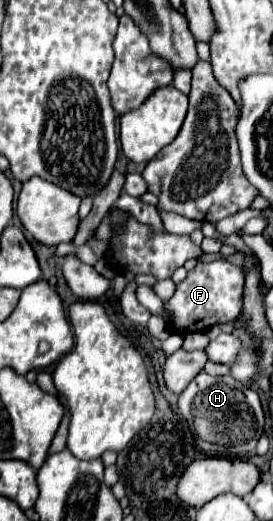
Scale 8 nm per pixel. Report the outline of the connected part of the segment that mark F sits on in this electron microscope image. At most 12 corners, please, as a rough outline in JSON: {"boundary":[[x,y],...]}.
{"boundary":[[198,261],[166,301],[176,333],[232,323],[242,269]]}

